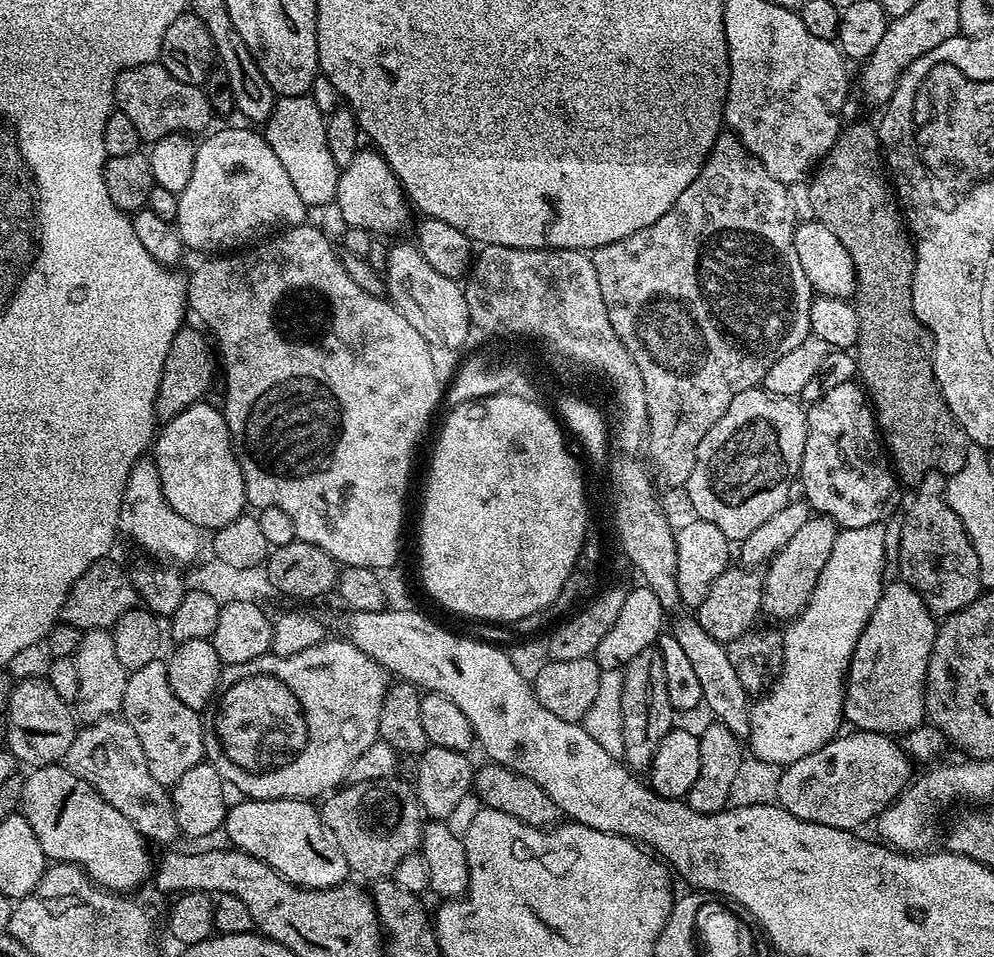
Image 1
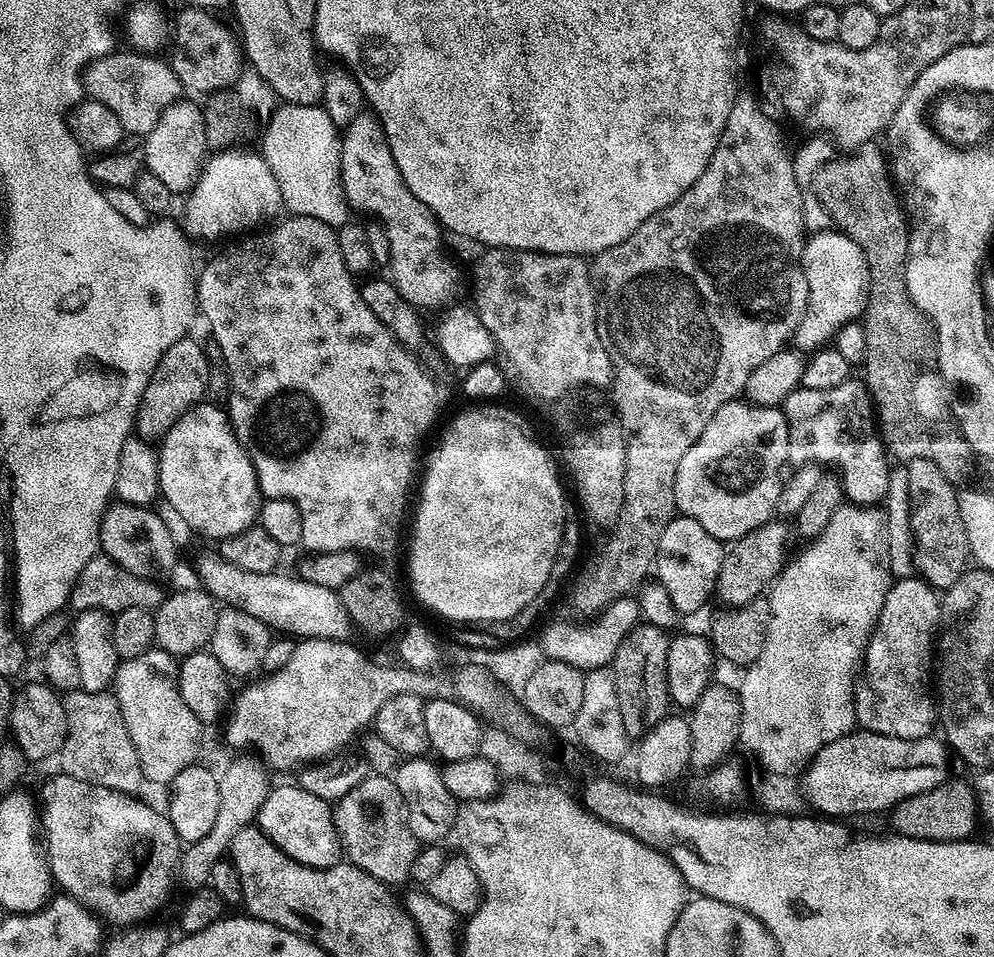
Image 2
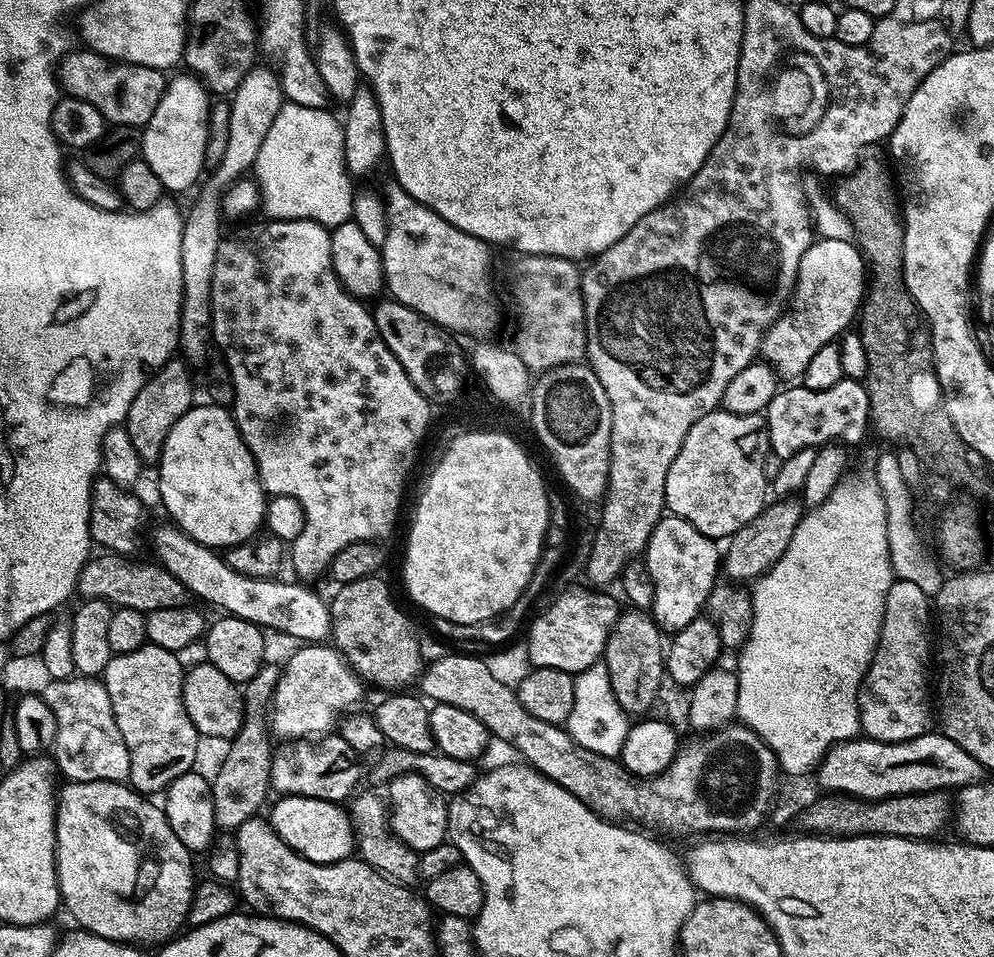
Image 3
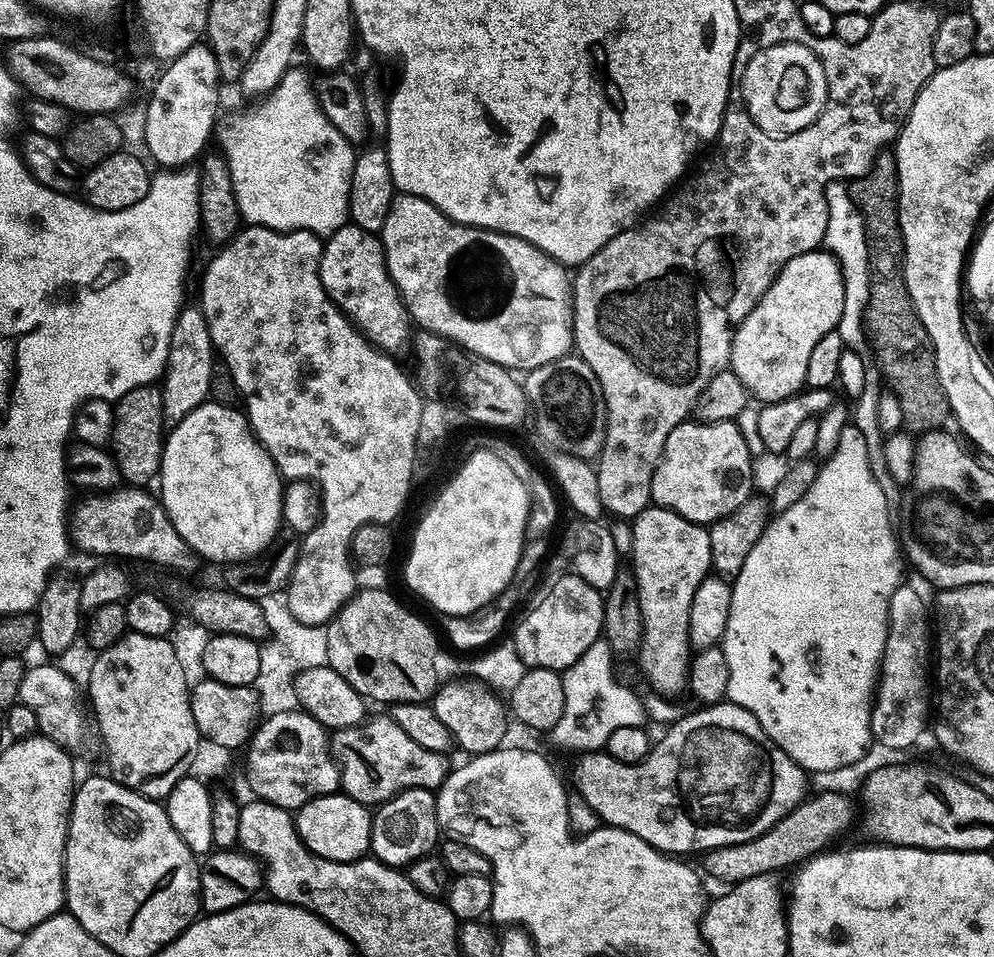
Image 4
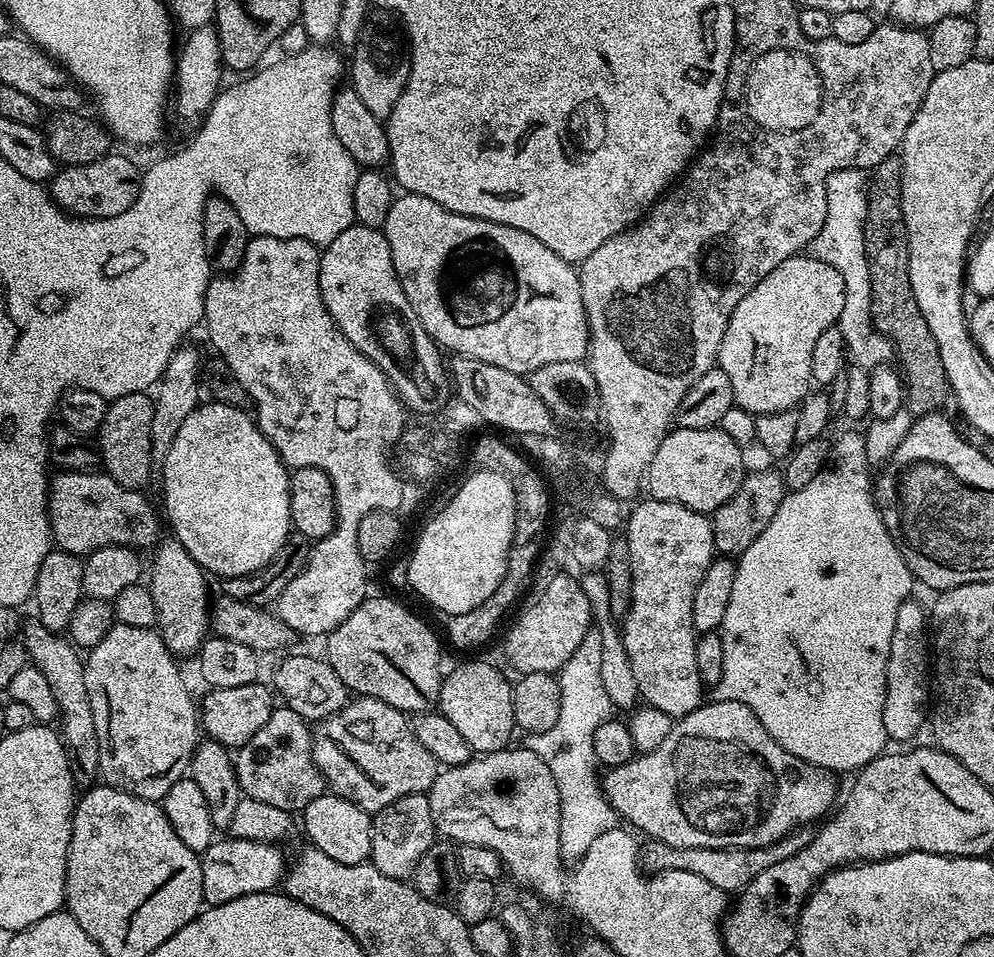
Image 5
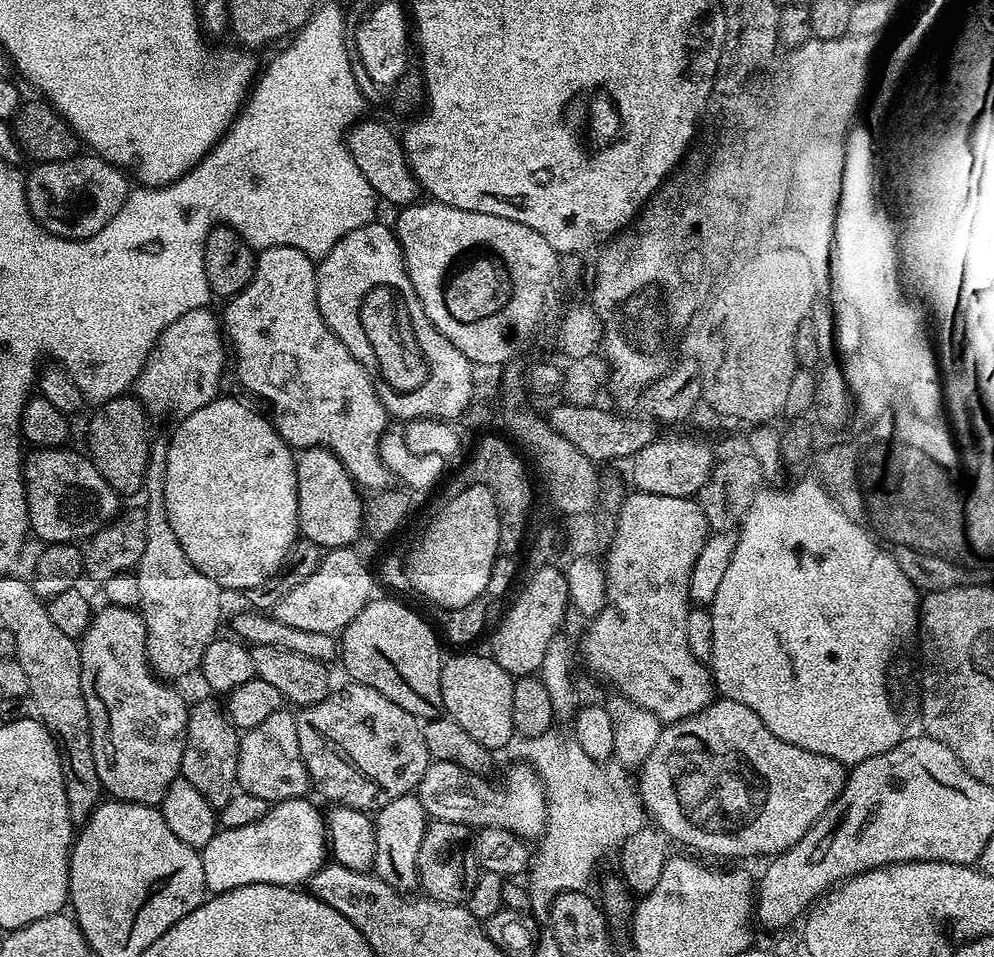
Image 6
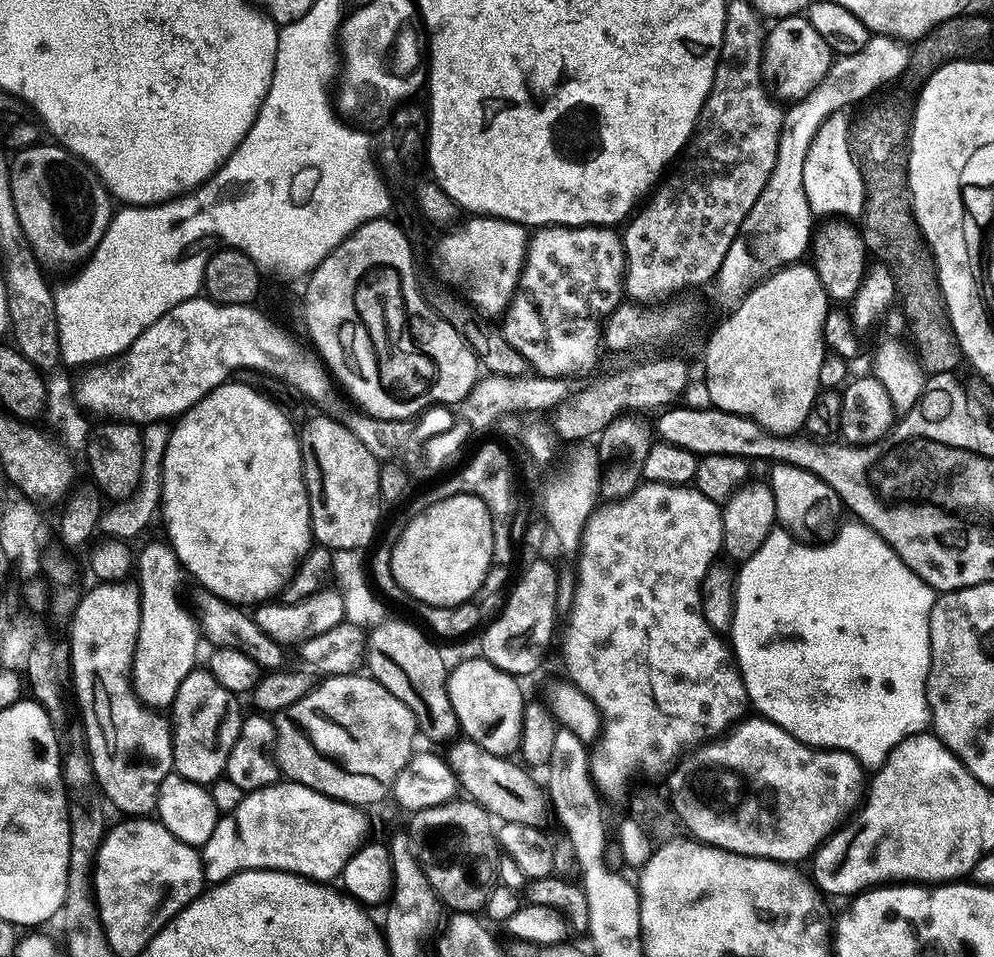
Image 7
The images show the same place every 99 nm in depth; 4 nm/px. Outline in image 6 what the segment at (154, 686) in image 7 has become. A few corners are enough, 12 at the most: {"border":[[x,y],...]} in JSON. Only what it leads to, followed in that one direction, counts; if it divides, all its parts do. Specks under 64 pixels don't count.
{"border":[[153,439],[134,569],[148,667],[176,682],[217,635],[222,589],[186,558]]}

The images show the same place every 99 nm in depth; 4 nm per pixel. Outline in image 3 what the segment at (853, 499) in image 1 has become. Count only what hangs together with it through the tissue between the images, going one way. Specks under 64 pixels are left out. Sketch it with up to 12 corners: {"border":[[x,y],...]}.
{"border":[[844,377],[776,392],[769,449],[785,460],[868,431],[868,389]]}

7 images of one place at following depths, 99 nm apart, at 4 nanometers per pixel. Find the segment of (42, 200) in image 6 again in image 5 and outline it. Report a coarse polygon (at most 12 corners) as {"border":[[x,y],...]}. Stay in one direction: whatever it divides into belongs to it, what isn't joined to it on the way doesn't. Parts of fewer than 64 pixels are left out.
{"border":[[126,157],[61,167],[50,181],[59,208],[114,218],[140,196]]}

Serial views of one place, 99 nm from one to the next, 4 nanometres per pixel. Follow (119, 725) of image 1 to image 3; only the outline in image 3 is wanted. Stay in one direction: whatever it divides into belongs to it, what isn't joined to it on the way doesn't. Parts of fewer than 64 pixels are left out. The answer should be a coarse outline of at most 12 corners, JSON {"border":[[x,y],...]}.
{"border":[[52,679],[54,764],[69,781],[130,768],[103,679]]}

